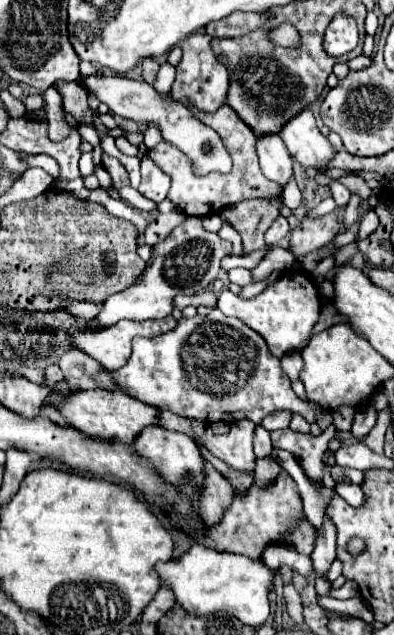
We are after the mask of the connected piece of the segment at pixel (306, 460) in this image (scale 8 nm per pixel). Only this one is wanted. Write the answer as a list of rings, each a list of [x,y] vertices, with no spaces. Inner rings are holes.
[[[330,426],[318,438],[314,438],[312,434],[294,432],[292,428],[284,428],[272,432],[272,446],[288,450],[302,466],[306,478],[316,484],[322,484],[322,474],[324,474],[322,456],[332,438],[334,438],[334,426]]]

